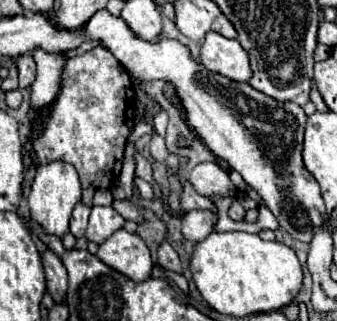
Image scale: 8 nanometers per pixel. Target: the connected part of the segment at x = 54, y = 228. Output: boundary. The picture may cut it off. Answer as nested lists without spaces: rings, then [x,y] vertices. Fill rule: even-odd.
[[[50,162],[46,166],[38,166],[36,168],[36,176],[28,194],[28,206],[30,206],[30,216],[40,222],[40,226],[44,226],[44,230],[48,230],[48,234],[56,234],[56,236],[64,236],[68,232],[68,220],[72,214],[74,204],[80,200],[82,196],[82,186],[80,186],[80,178],[78,172],[72,164],[68,162]]]

